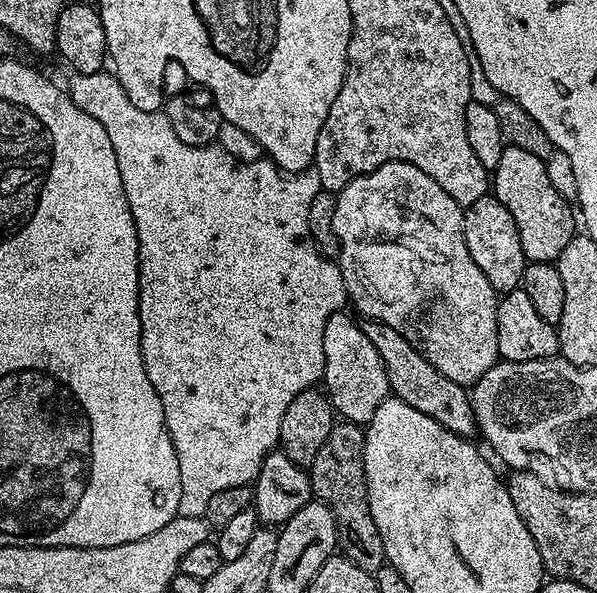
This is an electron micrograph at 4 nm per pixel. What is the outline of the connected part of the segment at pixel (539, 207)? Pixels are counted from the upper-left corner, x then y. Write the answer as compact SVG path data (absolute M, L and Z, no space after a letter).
M506 144L503 155L499 155L499 163L491 171L492 196L497 197L507 211L511 211L511 219L515 219L515 227L519 231L519 243L523 243L526 262L556 262L563 247L567 247L575 236L574 206L565 201L559 191L555 191L547 176L545 163L544 157L531 155L531 151L519 151L519 147Z

